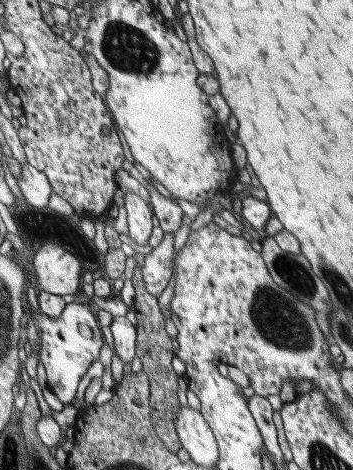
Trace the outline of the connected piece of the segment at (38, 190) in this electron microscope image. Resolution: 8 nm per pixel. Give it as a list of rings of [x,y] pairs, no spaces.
[[[21,163],[21,170],[21,177],[17,179],[17,184],[23,197],[34,207],[34,210],[47,207],[54,193],[50,179],[29,163]]]

